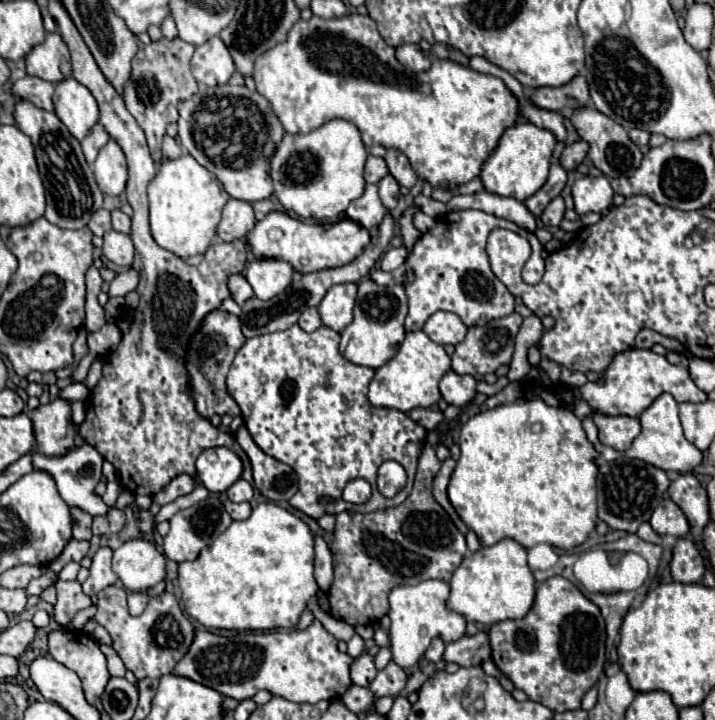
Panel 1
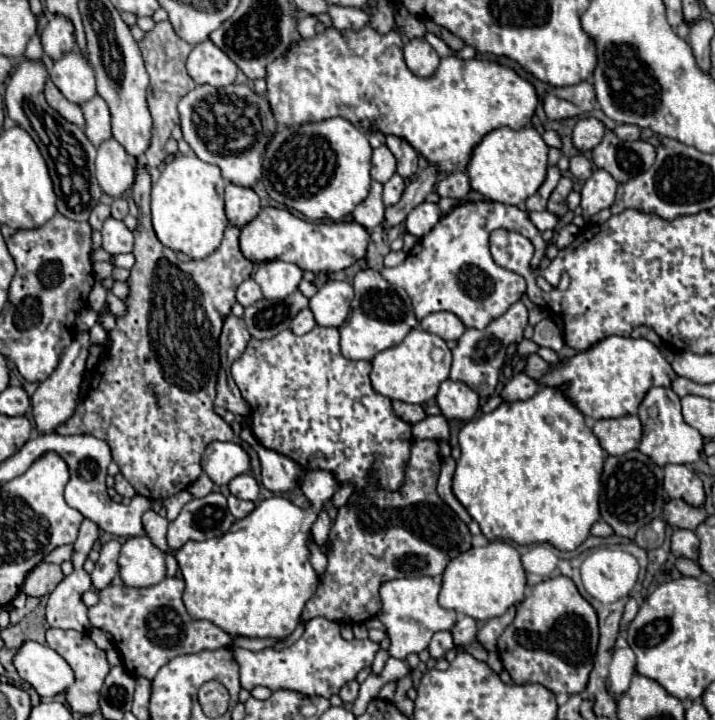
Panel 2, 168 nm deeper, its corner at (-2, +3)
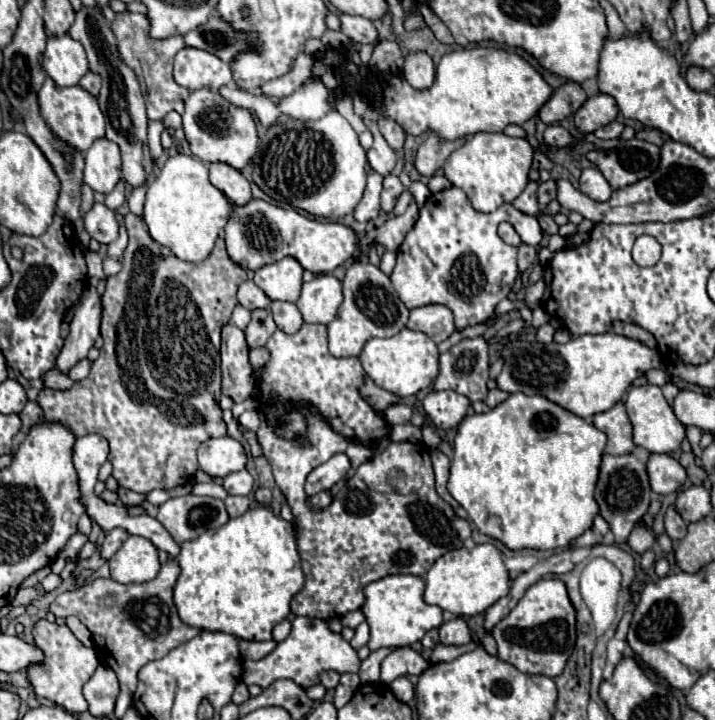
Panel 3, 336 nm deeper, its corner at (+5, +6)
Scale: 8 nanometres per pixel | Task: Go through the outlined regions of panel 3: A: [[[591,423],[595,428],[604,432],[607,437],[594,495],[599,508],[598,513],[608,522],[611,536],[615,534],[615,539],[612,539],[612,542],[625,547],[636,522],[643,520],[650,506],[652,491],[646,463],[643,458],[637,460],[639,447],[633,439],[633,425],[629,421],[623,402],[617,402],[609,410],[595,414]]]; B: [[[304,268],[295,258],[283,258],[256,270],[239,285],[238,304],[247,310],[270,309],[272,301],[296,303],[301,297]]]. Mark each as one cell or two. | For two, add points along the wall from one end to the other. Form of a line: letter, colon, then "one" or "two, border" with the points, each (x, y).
A: two, border (636, 453), (620, 454), (604, 454)
B: two, border (250, 278), (260, 289), (271, 301)

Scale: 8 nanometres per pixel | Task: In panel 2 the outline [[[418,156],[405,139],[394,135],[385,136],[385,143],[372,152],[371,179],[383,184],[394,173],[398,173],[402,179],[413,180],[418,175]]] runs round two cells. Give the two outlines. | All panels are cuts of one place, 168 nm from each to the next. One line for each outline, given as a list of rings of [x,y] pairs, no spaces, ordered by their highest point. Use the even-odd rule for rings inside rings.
[[[394,135],[385,136],[385,145],[390,149],[397,161],[398,175],[402,179],[411,179],[418,175],[418,156],[419,154],[408,144],[405,139]]]
[[[385,143],[374,148],[371,156],[370,176],[374,181],[383,184],[397,171],[397,161]]]

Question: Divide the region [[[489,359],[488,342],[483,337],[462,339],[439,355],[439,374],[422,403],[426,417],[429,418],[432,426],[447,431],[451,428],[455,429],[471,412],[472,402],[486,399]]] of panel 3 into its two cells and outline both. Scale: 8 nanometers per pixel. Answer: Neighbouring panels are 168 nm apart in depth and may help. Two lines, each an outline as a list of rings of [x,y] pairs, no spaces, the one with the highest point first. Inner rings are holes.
[[[483,337],[462,339],[461,342],[439,355],[439,374],[432,384],[431,390],[453,390],[466,396],[471,403],[484,401],[488,393],[489,359],[488,342]]]
[[[453,390],[429,391],[422,407],[432,426],[440,430],[458,427],[461,420],[471,412],[471,401]]]

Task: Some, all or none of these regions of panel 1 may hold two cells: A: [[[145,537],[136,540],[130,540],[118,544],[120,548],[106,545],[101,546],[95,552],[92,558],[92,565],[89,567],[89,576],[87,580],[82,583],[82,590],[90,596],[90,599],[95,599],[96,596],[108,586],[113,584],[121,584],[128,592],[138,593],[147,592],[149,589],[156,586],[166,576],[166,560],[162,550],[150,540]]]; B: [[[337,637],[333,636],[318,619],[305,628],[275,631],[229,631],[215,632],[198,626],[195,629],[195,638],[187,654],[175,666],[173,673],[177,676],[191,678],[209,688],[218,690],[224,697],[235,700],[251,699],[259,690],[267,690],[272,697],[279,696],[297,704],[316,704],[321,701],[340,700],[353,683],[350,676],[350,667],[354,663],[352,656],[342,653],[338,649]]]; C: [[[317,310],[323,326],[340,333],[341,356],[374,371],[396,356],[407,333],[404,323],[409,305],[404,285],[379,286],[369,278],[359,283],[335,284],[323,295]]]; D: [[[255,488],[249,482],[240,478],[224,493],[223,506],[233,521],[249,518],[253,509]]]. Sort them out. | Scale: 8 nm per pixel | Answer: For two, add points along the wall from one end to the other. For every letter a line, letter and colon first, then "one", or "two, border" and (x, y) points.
A: two, border (113, 548), (111, 570), (117, 576), (120, 583)
B: one
C: two, border (357, 283), (356, 297), (352, 308), (352, 319), (339, 332)
D: two, border (225, 498), (236, 502), (246, 500), (252, 502)

